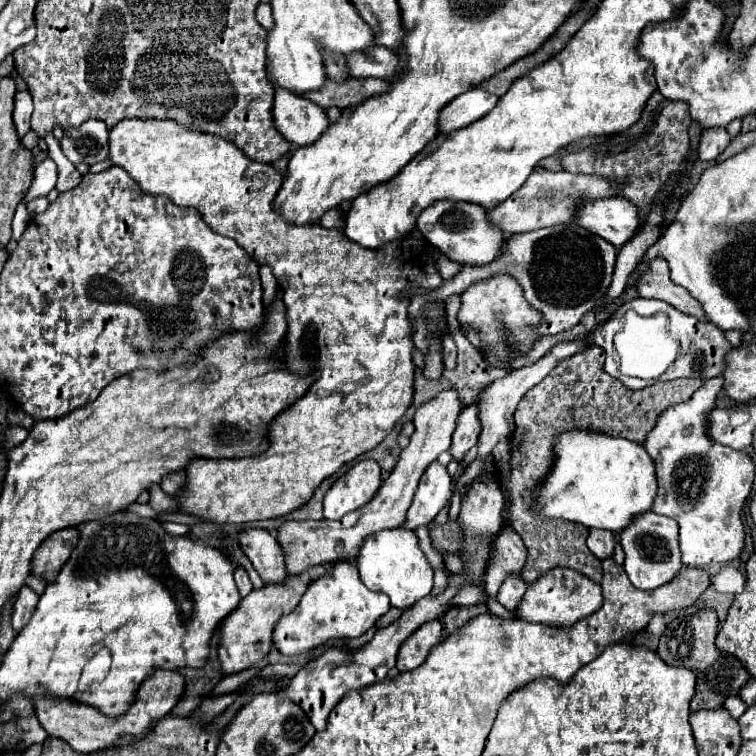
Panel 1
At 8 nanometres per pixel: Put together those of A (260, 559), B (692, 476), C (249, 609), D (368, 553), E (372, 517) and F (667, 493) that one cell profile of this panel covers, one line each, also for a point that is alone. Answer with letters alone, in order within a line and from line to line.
A
B F
C
D
E

